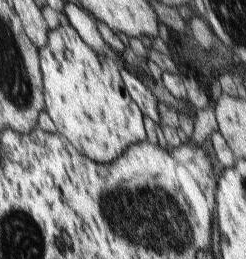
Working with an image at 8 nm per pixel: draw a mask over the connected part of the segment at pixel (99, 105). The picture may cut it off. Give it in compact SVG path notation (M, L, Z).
M62 22L57 29L51 28L49 41L41 49L41 65L44 73L46 111L58 128L82 154L99 163L113 163L126 154L132 145L149 140L145 112L130 91L122 76L123 67L111 56L94 50L71 22Z

